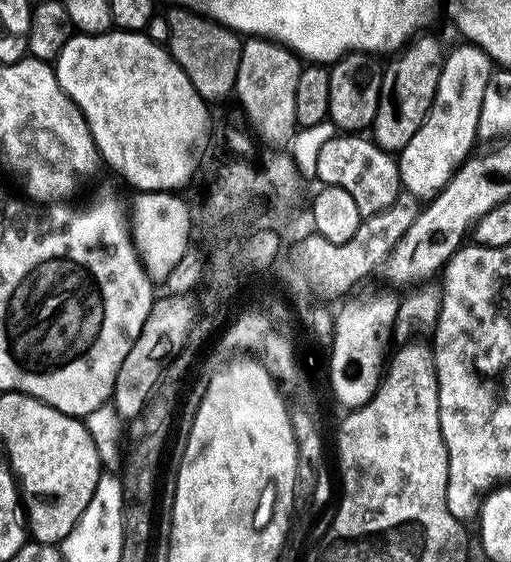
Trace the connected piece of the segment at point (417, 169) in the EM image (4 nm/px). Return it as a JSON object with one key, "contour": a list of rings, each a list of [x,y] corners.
{"contour":[[[461,44],[453,51],[444,55],[439,72],[439,84],[435,88],[435,100],[431,100],[431,108],[419,124],[419,132],[407,140],[407,144],[396,155],[401,189],[406,194],[413,195],[418,200],[432,200],[442,188],[455,176],[455,172],[474,153],[473,145],[479,142],[477,129],[479,128],[479,112],[483,112],[483,92],[487,92],[487,80],[493,75],[495,63],[488,52],[480,50],[472,44]]]}

